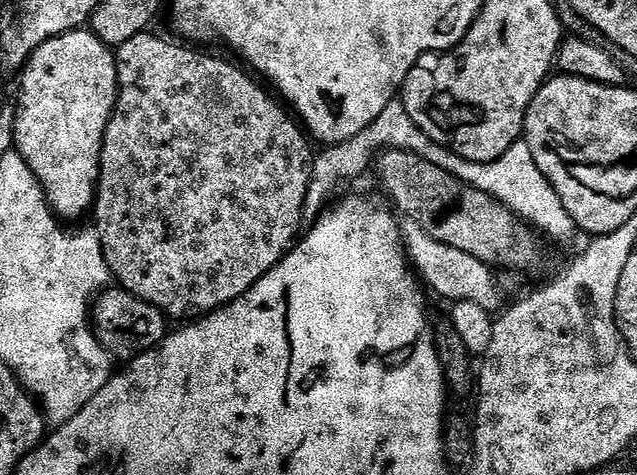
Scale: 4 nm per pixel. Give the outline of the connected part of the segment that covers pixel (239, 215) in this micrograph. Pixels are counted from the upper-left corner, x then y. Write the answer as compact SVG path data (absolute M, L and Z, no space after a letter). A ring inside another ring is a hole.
M146 30L135 34L135 38L118 44L115 48L117 106L113 110L113 117L107 122L105 141L101 143L101 169L97 179L97 198L93 201L91 217L93 216L94 222L97 223L95 231L101 243L103 258L109 267L110 277L120 287L126 288L143 302L155 306L160 312L164 312L166 317L197 318L202 314L216 312L218 308L224 308L232 300L238 300L244 292L249 292L251 286L255 286L255 282L259 282L263 274L270 272L293 247L302 231L301 224L303 225L305 220L305 203L313 173L315 152L314 149L309 149L310 141L299 127L298 121L288 111L285 113L256 84L258 81L248 71L240 72L235 65L228 64L217 56L204 56L203 53L196 52L193 49L196 47L193 46L180 48L179 45L172 44L161 36L152 36L151 33L152 31Z

